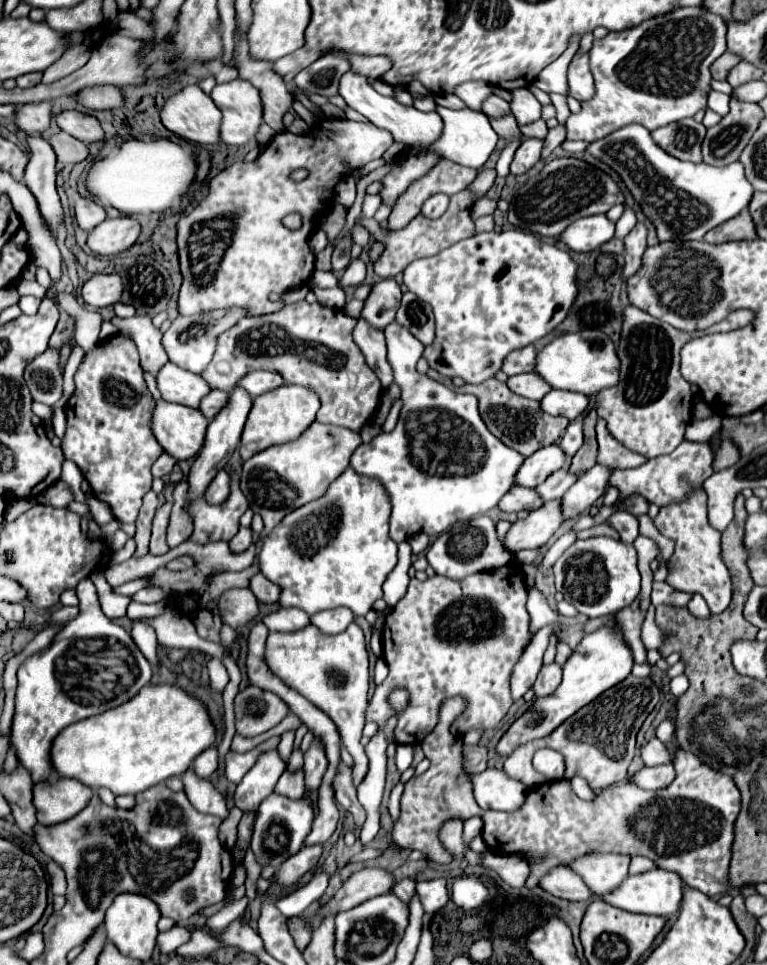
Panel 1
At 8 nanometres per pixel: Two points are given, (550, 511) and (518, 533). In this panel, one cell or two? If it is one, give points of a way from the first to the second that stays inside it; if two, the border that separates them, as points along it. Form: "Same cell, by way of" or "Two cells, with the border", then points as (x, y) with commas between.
Same cell, by way of (536, 529)

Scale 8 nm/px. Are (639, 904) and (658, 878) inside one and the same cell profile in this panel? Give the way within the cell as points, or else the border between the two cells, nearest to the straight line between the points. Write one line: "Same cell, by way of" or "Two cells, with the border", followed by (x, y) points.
Same cell, by way of (642, 904)

